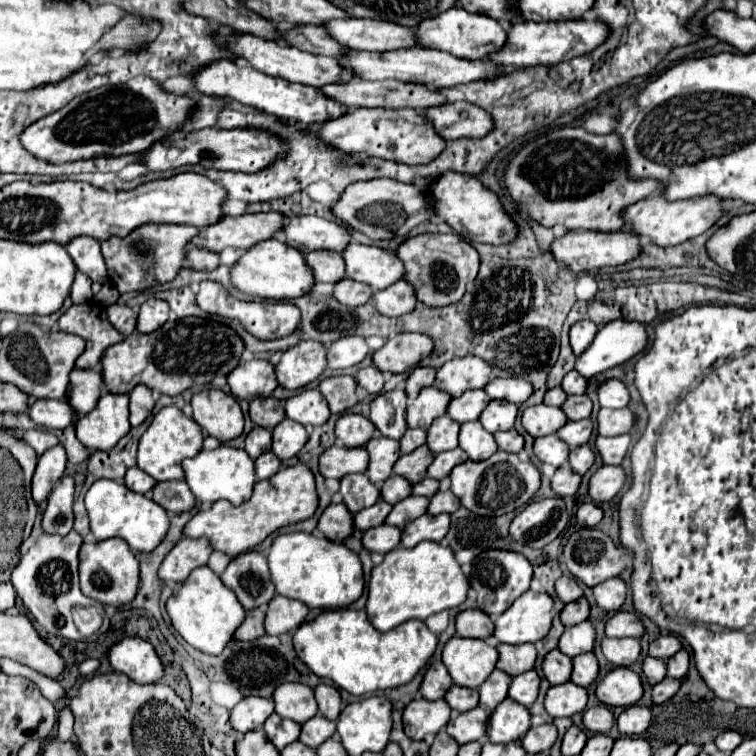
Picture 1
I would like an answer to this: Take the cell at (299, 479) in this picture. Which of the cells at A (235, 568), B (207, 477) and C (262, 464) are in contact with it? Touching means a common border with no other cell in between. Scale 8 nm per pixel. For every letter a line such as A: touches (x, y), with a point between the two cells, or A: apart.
A: touches (241, 553)
B: touches (231, 502)
C: touches (271, 476)

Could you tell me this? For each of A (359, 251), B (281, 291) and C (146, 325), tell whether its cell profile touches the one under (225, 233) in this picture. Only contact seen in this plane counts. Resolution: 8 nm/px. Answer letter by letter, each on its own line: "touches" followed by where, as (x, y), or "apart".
A: apart
B: touches (259, 242)
C: apart

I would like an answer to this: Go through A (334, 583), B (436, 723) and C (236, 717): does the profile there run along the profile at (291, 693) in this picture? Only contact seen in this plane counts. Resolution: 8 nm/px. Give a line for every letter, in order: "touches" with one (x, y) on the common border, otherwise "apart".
A: apart
B: apart
C: touches (273, 704)

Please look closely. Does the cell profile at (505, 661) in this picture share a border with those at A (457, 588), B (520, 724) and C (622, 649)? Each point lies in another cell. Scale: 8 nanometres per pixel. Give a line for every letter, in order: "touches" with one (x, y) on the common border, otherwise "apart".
A: apart
B: apart
C: apart

